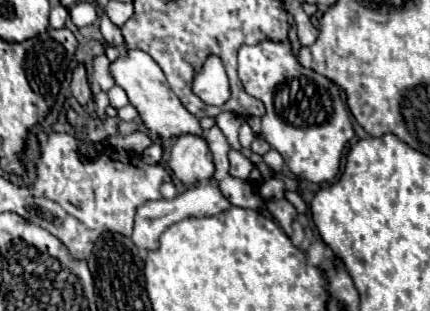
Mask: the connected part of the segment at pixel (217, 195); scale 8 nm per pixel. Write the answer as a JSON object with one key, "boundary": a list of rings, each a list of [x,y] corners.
{"boundary":[[[201,183],[197,187],[191,187],[187,189],[185,193],[177,195],[175,199],[167,201],[167,199],[159,199],[159,201],[149,201],[145,205],[141,205],[137,209],[137,215],[135,215],[135,229],[133,229],[133,243],[139,247],[139,249],[147,249],[147,251],[153,251],[157,249],[157,241],[159,241],[159,235],[173,223],[185,219],[185,217],[211,217],[211,215],[217,215],[225,209],[229,209],[229,201],[225,201],[221,189],[217,189],[217,183]]]}

